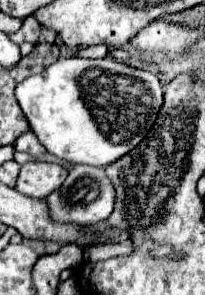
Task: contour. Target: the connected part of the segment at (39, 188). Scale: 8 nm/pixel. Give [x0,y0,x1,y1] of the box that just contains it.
[16,162,68,198]

